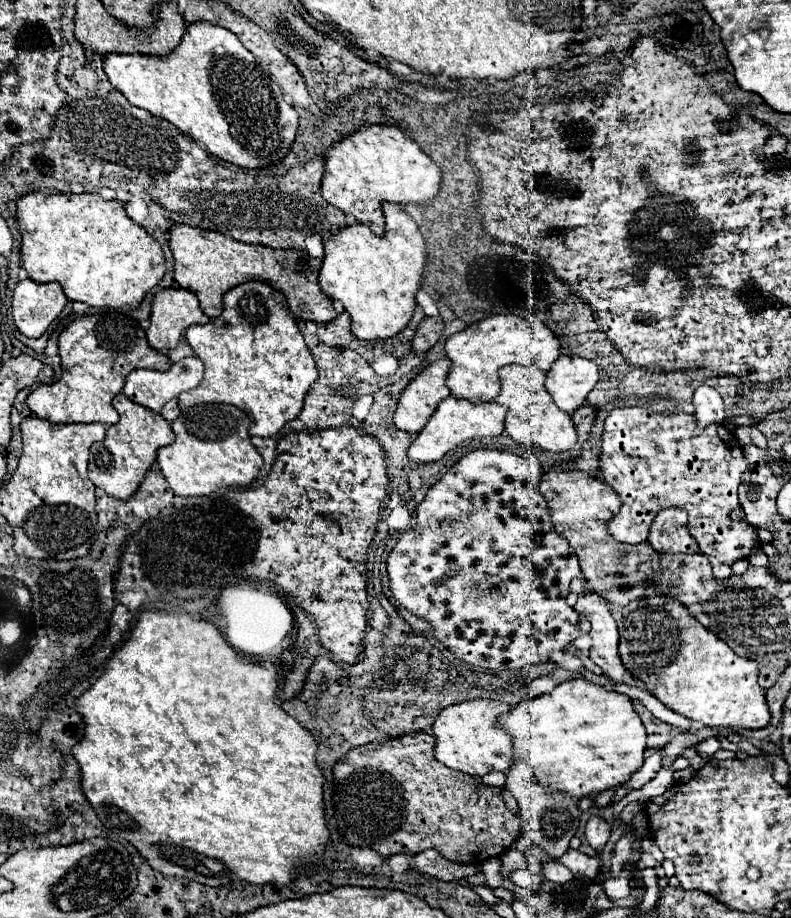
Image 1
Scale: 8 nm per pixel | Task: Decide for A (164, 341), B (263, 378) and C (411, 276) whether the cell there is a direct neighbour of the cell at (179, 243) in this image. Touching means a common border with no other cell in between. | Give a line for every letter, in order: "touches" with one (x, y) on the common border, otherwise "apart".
A: touches (197, 298)
B: touches (264, 283)
C: touches (320, 284)

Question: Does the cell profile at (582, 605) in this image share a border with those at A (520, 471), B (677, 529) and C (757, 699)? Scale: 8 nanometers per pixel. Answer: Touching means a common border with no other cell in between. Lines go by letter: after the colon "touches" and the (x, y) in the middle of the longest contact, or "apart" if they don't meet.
A: touches (584, 617)
B: apart
C: touches (618, 649)

